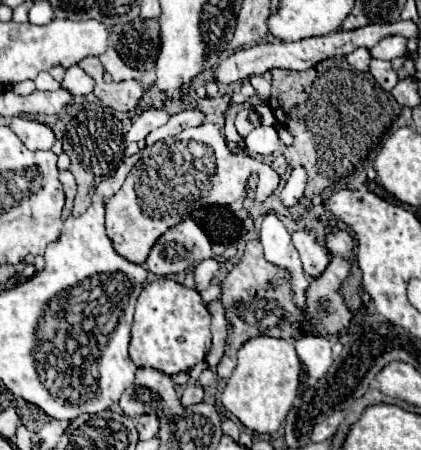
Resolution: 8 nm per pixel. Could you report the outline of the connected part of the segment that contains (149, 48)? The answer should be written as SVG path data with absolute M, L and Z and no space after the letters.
M142 19L132 21L122 27L114 49L124 59L124 63L132 69L148 71L154 67L154 59L160 51L158 39L158 21L156 19Z

